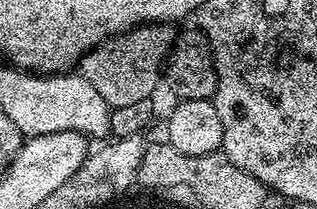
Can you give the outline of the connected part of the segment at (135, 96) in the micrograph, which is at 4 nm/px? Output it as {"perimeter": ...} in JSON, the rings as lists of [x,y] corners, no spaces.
{"perimeter":[[[168,23],[137,25],[126,33],[110,37],[80,58],[78,72],[112,109],[149,100],[156,84],[159,81],[161,84],[172,43],[178,36],[177,30],[172,29],[175,28]]]}

